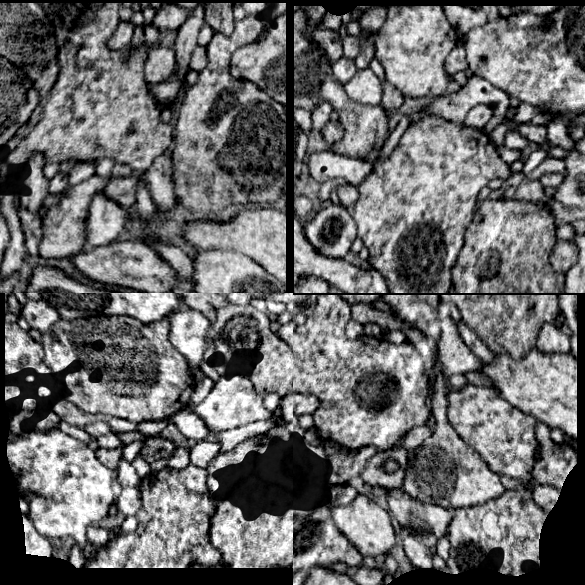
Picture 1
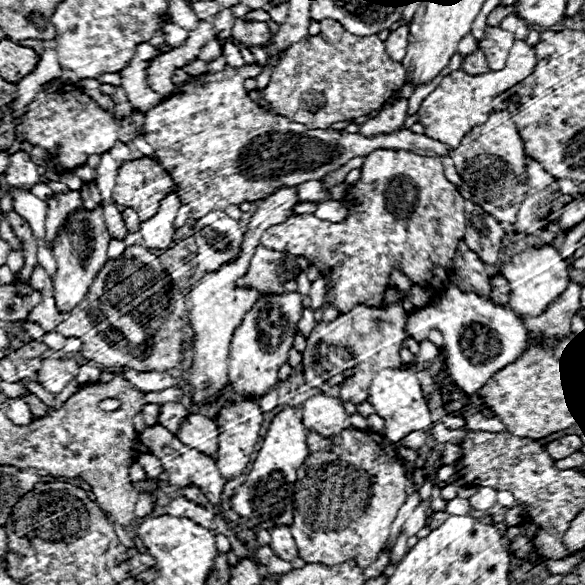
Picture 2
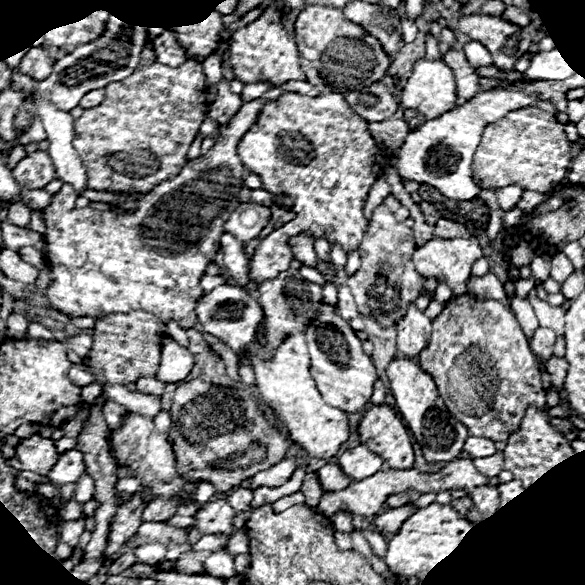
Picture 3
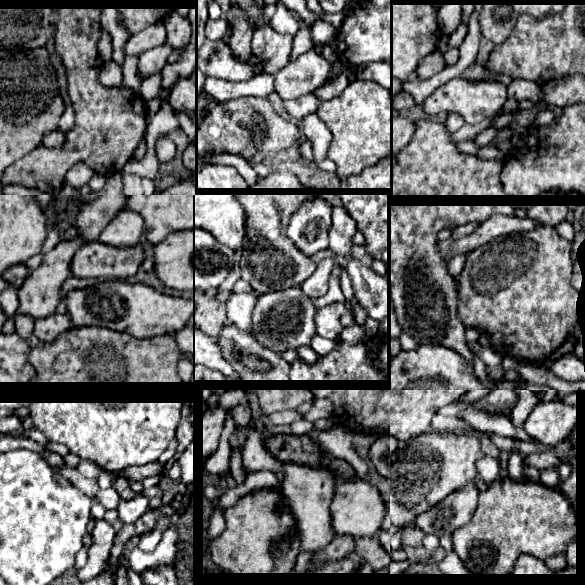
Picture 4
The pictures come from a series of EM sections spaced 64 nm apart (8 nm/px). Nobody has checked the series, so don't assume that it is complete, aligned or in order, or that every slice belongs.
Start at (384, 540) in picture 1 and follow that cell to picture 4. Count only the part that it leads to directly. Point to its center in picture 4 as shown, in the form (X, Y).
(358, 509)

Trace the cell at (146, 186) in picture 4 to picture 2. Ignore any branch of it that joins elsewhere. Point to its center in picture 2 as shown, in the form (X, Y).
(151, 412)

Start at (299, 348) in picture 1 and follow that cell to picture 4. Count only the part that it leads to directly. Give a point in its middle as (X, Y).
(432, 389)

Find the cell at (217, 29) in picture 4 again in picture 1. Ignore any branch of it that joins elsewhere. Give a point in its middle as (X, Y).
(237, 143)

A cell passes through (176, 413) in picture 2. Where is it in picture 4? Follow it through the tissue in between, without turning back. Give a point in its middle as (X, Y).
(93, 217)

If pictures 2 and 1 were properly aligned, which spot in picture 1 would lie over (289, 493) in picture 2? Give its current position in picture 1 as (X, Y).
(94, 313)

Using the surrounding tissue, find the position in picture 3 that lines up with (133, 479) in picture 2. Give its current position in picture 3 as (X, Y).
(344, 547)

